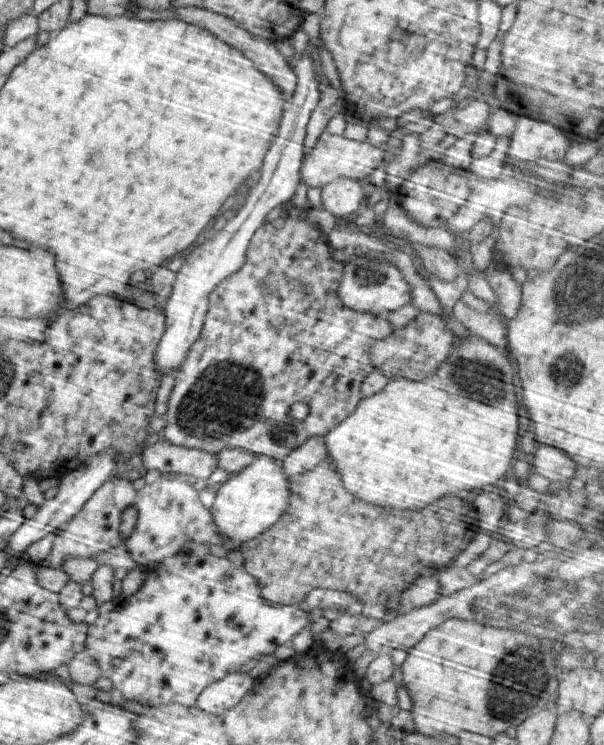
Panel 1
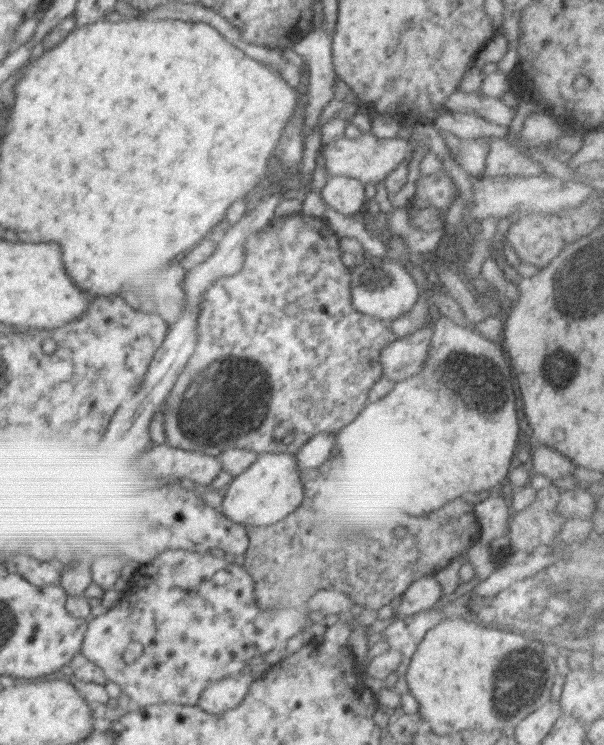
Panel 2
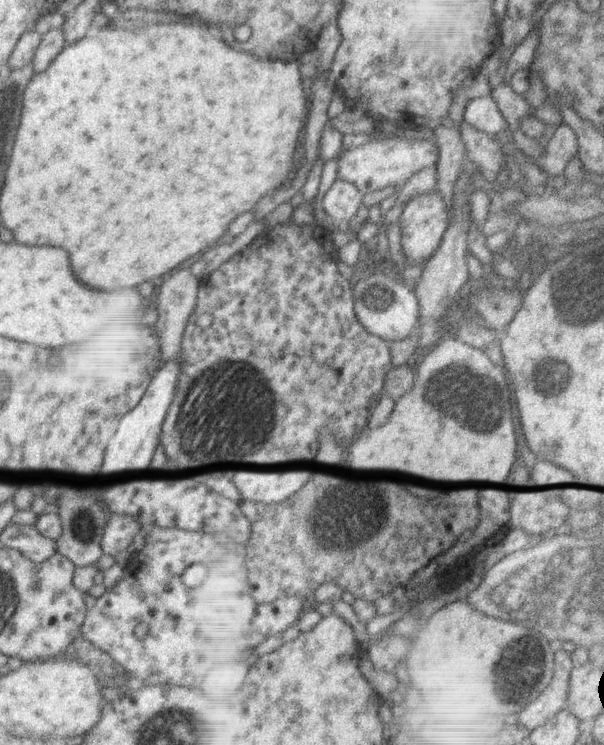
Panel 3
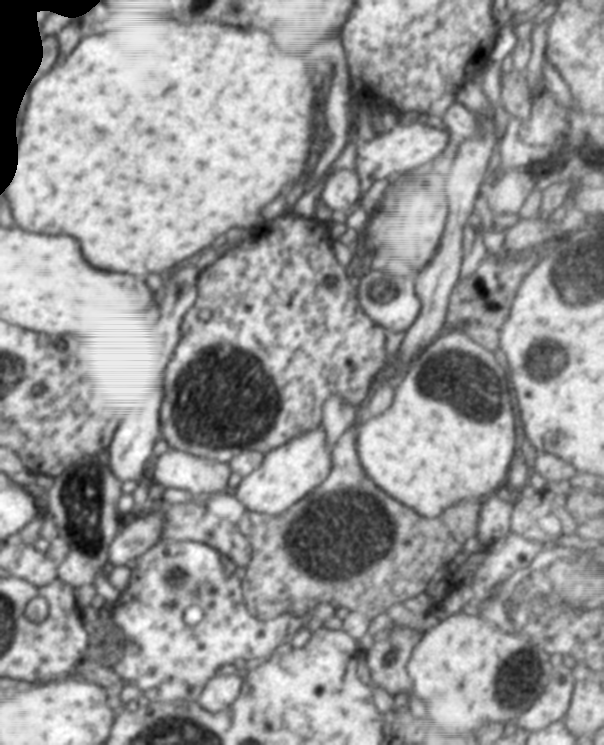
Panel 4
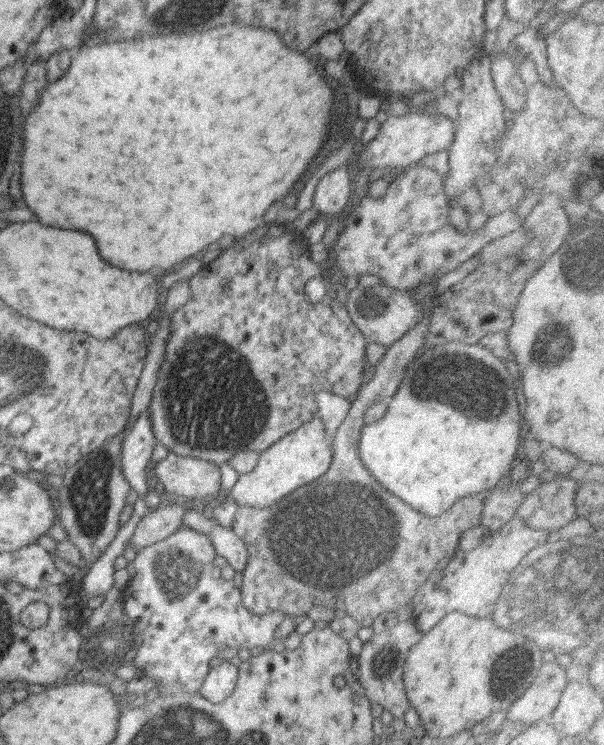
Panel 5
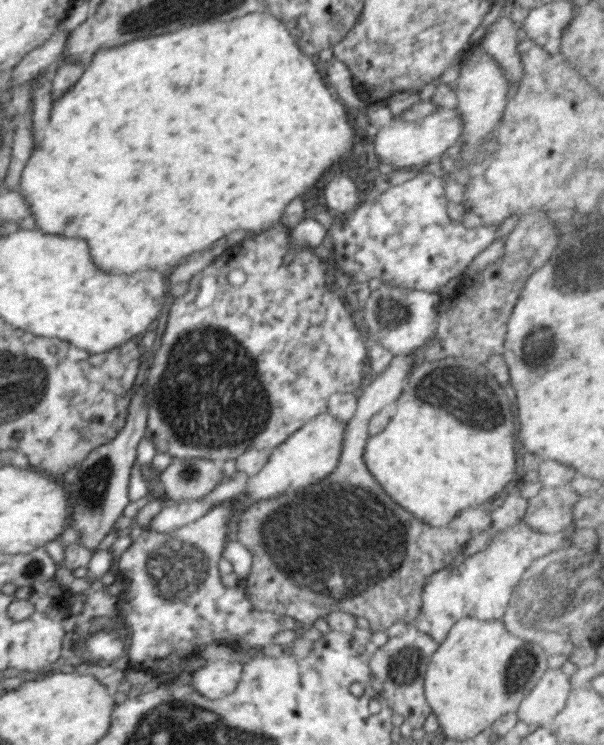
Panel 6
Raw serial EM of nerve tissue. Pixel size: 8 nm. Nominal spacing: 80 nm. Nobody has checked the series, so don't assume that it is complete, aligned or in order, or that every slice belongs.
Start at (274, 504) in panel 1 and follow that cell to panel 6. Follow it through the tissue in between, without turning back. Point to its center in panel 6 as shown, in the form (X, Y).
(314, 450)

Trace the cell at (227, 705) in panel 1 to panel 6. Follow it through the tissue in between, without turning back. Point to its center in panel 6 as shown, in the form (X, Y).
(215, 680)

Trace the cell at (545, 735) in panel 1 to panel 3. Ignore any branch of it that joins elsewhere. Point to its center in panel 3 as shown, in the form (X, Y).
(554, 699)

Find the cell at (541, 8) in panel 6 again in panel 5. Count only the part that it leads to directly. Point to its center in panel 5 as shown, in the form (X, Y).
(531, 43)

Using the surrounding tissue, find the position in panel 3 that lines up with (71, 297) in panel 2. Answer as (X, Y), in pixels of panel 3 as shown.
(70, 308)

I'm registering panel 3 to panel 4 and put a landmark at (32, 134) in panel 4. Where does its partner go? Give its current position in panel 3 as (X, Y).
(32, 139)

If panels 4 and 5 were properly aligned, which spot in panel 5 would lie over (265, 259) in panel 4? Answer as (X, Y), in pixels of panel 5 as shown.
(256, 261)

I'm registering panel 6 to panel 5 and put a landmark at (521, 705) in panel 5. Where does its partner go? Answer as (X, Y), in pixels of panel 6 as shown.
(528, 709)

